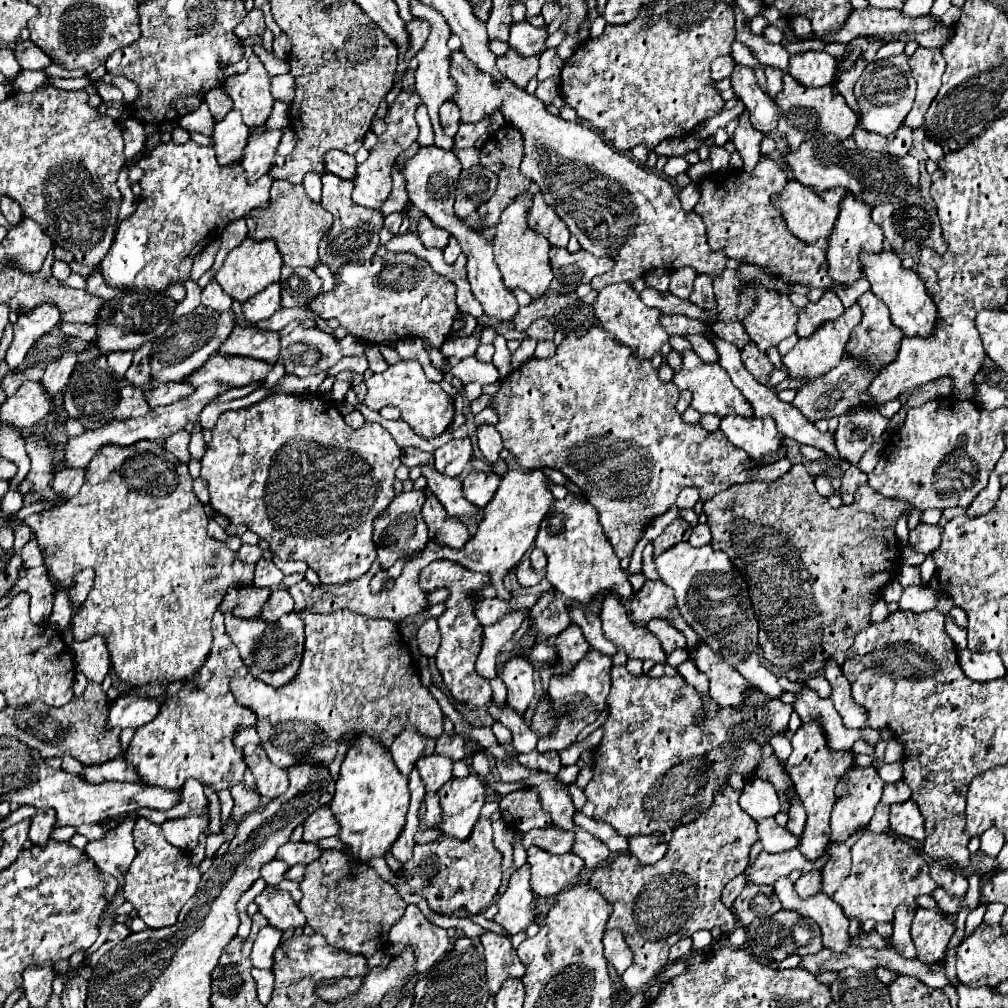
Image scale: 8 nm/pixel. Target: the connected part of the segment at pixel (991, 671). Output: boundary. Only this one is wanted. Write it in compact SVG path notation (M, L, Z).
M959 650L959 664L965 672L967 678L977 680L977 682L985 682L985 680L997 680L1005 676L1005 666L999 660L997 652L971 652L971 650Z

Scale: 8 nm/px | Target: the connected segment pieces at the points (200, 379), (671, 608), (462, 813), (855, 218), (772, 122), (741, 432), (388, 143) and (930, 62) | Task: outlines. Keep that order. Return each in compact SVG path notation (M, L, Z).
M211 356L199 372L191 372L187 380L193 386L201 386L205 382L221 382L225 386L247 386L253 382L261 382L273 370L275 364L267 364L263 360L247 360L237 356Z
M645 580L643 588L635 592L631 600L631 618L639 626L645 624L649 618L665 618L669 624L673 624L685 634L689 644L699 642L695 632L679 614L671 588L667 588L661 580Z
M469 774L465 778L451 778L441 790L443 824L441 832L465 840L475 822L479 820L481 806L485 804L485 784L479 776Z
M847 194L843 198L841 214L835 224L835 232L831 234L829 248L827 248L827 260L829 260L829 276L835 284L847 288L859 278L863 278L863 264L861 264L861 254L871 252L879 254L883 252L883 232L881 228L871 220L871 208L857 200L853 194Z
M737 64L735 76L731 76L731 84L735 94L743 100L745 108L749 110L753 128L763 134L773 132L777 128L777 116L779 116L777 104L767 92L759 88L753 70Z
M725 416L721 420L721 430L727 440L745 450L755 464L761 464L765 456L781 454L781 436L771 418L741 418Z
M401 92L395 102L391 104L391 108L387 110L387 116L385 116L385 124L387 124L387 132L383 138L377 140L377 144L373 146L373 150L369 152L369 158L357 166L357 174L355 174L355 190L353 190L353 202L359 204L359 206L365 206L365 208L379 208L385 198L389 196L391 192L391 166L395 162L395 158L407 150L419 136L419 128L417 128L417 122L413 118L415 114L415 108L421 104L421 98L417 96L417 92Z
M917 48L915 54L909 58L909 66L917 82L917 94L915 94L913 108L907 114L905 126L921 128L923 116L929 108L929 102L935 98L941 84L941 76L945 72L941 48Z

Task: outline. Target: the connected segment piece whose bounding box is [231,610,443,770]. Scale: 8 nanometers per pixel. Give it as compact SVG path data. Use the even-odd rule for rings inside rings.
M301 610L299 618L305 622L305 654L299 674L295 680L291 680L291 684L283 688L271 688L251 674L231 684L235 696L239 696L239 702L255 710L261 746L273 764L283 770L307 762L329 766L337 756L343 736L349 736L347 742L351 746L361 734L367 734L385 750L389 750L395 738L409 726L427 738L439 738L443 734L441 708L421 684L411 652L405 646L395 622L385 618L369 618L347 610L335 614L313 614Z

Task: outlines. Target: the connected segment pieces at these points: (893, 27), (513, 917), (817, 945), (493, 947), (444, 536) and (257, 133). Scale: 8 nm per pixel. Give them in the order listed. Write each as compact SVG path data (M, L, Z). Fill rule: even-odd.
M853 10L847 26L835 32L835 42L851 42L857 36L877 36L877 34L917 34L933 30L941 20L925 14L925 16L905 16L899 10Z
M521 866L509 878L509 884L503 894L499 894L495 922L499 922L509 934L517 934L527 930L531 922L537 918L535 896L529 886L529 866Z
M785 908L779 910L777 914L773 914L773 916L769 916L769 918L751 922L749 928L747 928L747 946L749 946L749 952L759 962L763 962L767 966L773 966L773 964L781 962L789 954L805 956L805 954L815 954L823 948L819 926L811 918L801 916L795 910L785 910Z
M483 932L479 940L485 948L487 986L491 994L497 994L505 980L523 978L525 966L517 958L517 952L507 936L499 936L495 932Z
M427 488L427 496L429 498L423 504L421 514L423 514L423 520L429 530L429 540L439 546L461 550L465 546L465 542L469 540L467 528L463 526L461 520L447 516L445 508L439 504L439 500L435 500L435 496L433 496L433 492L429 492L429 488Z
M253 128L249 136L249 144L243 152L241 166L247 174L247 182L255 184L273 164L275 150L281 140L281 130L265 132L263 128Z

